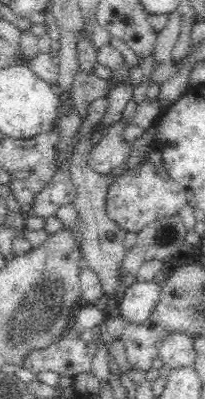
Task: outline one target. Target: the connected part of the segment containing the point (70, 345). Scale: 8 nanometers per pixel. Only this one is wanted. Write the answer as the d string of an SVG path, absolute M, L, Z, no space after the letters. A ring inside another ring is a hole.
M69 331L62 332L50 346L32 350L24 358L22 367L34 375L44 370L56 372L59 376L91 372L91 357L86 352L86 345L81 337L72 336Z

